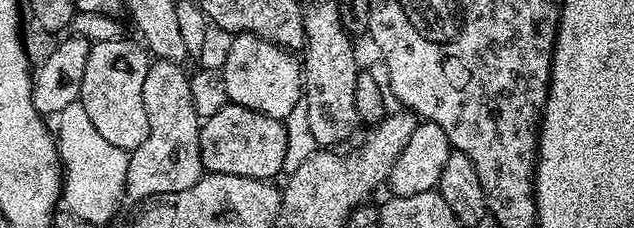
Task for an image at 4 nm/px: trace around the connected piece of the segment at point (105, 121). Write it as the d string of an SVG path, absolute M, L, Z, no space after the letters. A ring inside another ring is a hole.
M135 40L97 41L86 59L86 75L82 75L80 102L94 123L94 131L129 151L141 147L150 131L147 121L146 105L143 102L143 83L150 64L150 54L143 44Z

